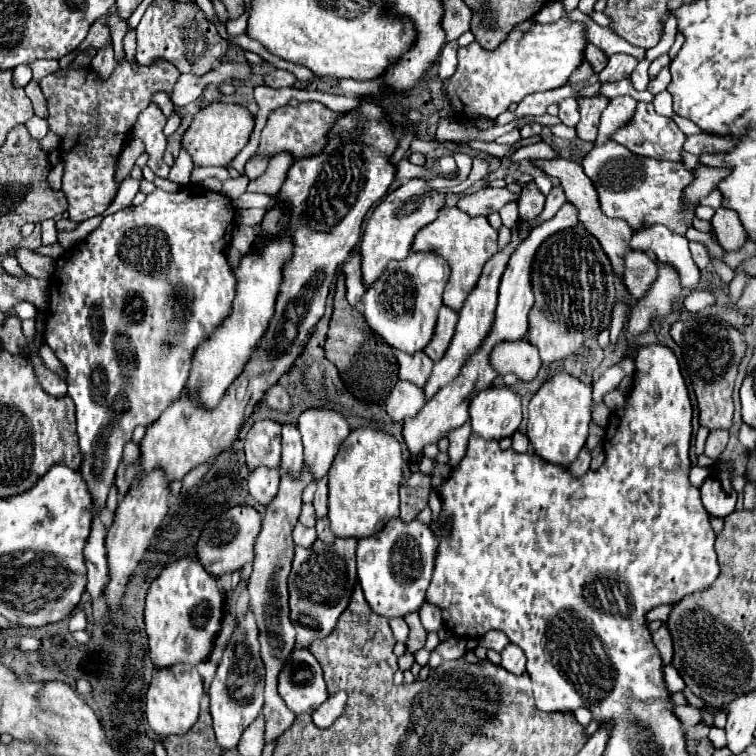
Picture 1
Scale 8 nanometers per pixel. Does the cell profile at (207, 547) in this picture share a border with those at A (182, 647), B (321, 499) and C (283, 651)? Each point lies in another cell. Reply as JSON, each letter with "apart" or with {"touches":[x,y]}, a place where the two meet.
{"A":{"touches":[205,568]},"B":"apart","C":{"touches":[256,537]}}

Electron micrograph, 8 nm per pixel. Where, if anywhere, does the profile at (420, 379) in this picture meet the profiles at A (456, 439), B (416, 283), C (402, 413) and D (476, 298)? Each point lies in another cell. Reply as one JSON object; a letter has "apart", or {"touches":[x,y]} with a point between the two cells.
{"A":"apart","B":{"touches":[409,354]},"C":{"touches":[411,383]},"D":{"touches":[429,376]}}

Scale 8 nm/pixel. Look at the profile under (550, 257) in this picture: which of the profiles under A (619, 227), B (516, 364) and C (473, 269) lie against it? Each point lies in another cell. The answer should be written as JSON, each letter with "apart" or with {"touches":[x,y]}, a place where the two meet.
{"A":{"touches":[599,245]},"B":{"touches":[536,349]},"C":"apart"}

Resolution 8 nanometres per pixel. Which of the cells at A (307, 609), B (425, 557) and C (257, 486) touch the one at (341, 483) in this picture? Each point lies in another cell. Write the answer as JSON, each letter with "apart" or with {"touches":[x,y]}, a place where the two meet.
{"A":{"touches":[347,537]},"B":{"touches":[378,531]},"C":"apart"}

